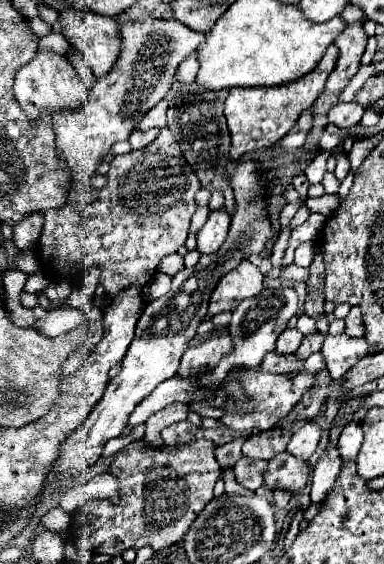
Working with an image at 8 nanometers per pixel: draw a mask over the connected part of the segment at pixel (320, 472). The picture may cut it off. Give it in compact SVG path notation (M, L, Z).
M328 448L324 452L324 456L320 458L320 462L314 468L314 480L312 480L312 492L310 492L310 500L322 502L324 496L330 492L332 484L336 482L336 476L340 474L340 464L342 458L338 454L338 448Z

